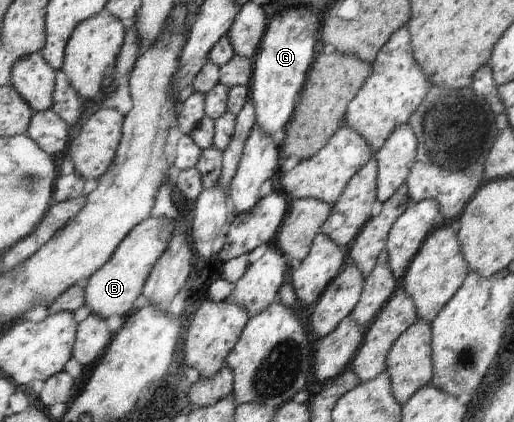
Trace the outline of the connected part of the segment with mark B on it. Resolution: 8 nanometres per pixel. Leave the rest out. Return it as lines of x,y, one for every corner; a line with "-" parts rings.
164,216
150,218
140,223
131,235
120,243
110,261
89,277
85,288
85,298
86,305
92,312
108,319
114,314
127,317
134,311
134,303
143,294
148,276
168,249
168,243
171,243
175,230
172,223
171,219

